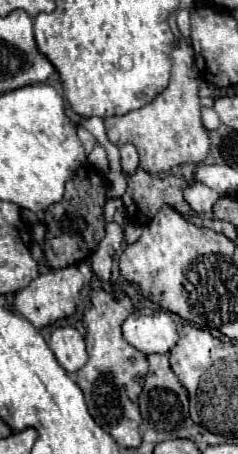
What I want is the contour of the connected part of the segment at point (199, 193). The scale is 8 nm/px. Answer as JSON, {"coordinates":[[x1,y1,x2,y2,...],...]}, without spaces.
{"coordinates":[[194,182,188,190,184,190,184,200,190,204,190,208,196,212,196,214,204,214,204,212,210,212,212,206,216,204,216,200,220,198,222,194,204,186,202,182]]}

